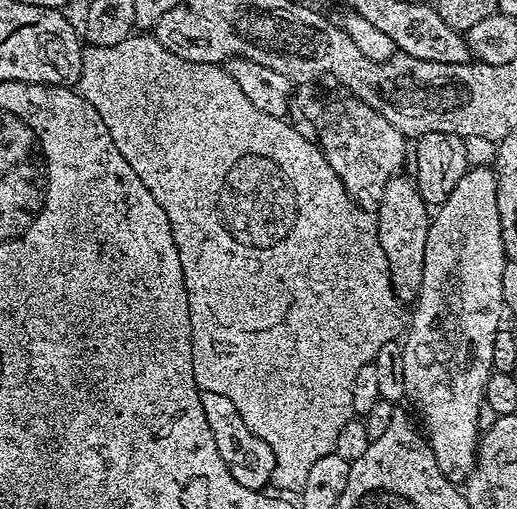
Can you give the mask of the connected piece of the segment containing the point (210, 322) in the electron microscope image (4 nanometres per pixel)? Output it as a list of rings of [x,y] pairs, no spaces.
[[[132,34],[124,42],[116,42],[116,46],[87,47],[82,54],[82,69],[76,88],[88,103],[96,106],[96,114],[104,118],[104,126],[108,126],[108,134],[112,134],[116,150],[124,154],[124,162],[132,166],[148,194],[152,194],[160,204],[160,210],[168,216],[188,294],[194,381],[202,392],[224,394],[224,398],[236,406],[236,414],[240,414],[244,426],[268,444],[275,458],[273,487],[278,487],[279,493],[301,493],[312,465],[319,458],[324,458],[324,454],[333,452],[341,428],[355,419],[352,382],[360,366],[373,364],[380,346],[398,340],[404,332],[404,308],[392,290],[388,262],[384,258],[384,250],[380,250],[375,217],[351,200],[332,166],[328,166],[321,148],[311,137],[309,140],[301,136],[292,125],[285,124],[287,121],[283,117],[256,110],[238,83],[226,73],[225,67],[176,58],[172,50],[164,50],[164,46],[160,46],[153,34]]]

